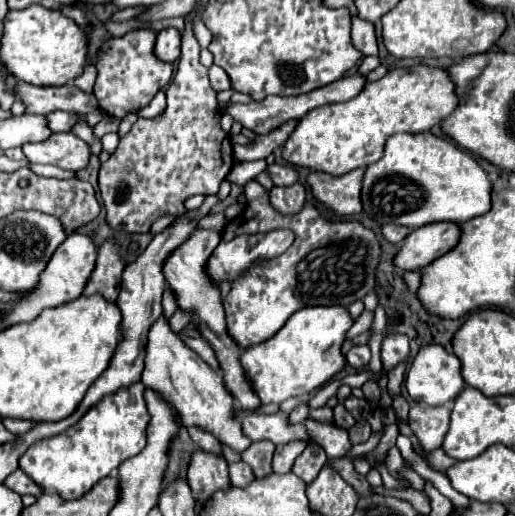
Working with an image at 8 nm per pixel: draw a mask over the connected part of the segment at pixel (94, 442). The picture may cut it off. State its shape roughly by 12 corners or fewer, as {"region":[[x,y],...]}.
{"region":[[141,382],[105,396],[19,468],[63,500],[145,448]]}

